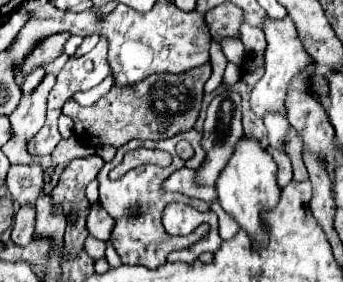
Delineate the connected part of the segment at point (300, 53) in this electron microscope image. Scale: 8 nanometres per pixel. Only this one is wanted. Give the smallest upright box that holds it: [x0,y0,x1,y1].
[251,17,313,117]

